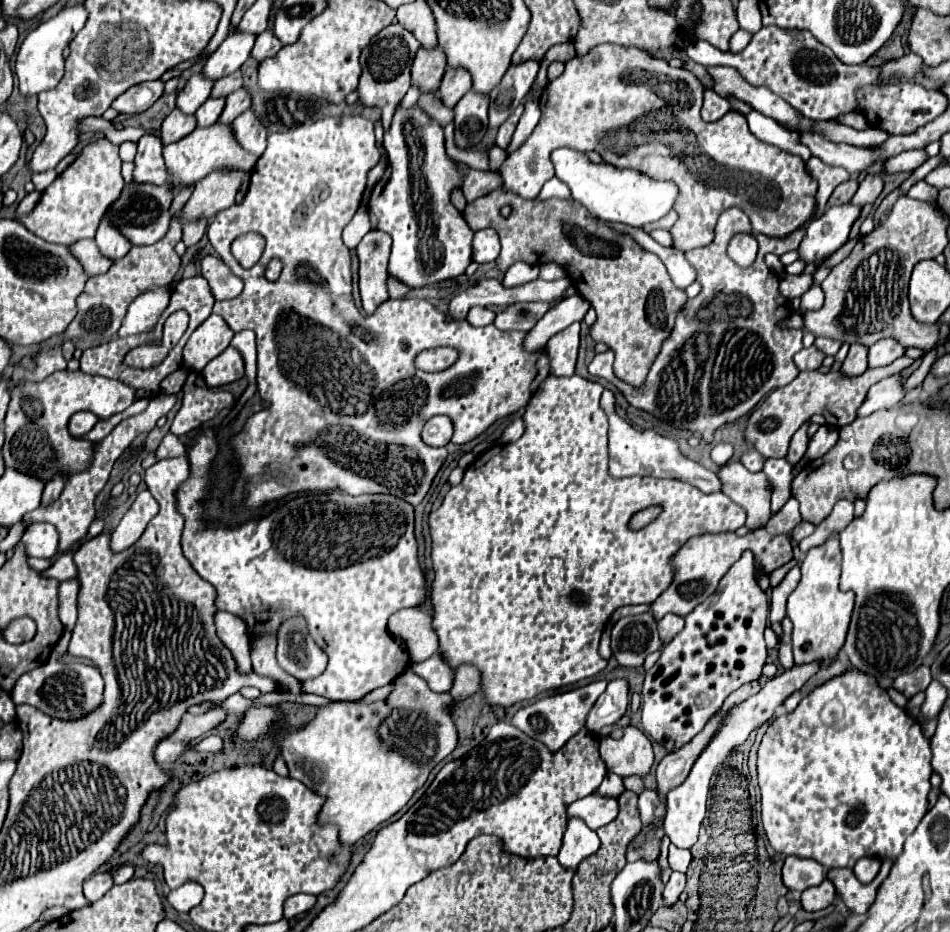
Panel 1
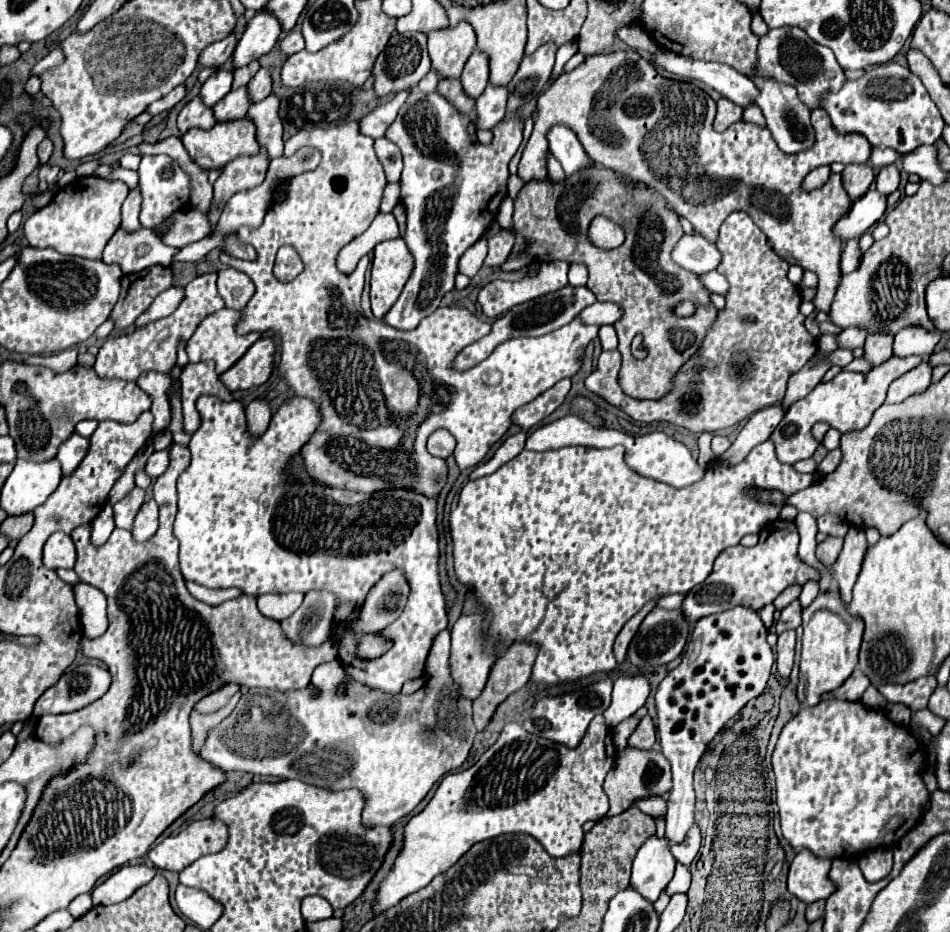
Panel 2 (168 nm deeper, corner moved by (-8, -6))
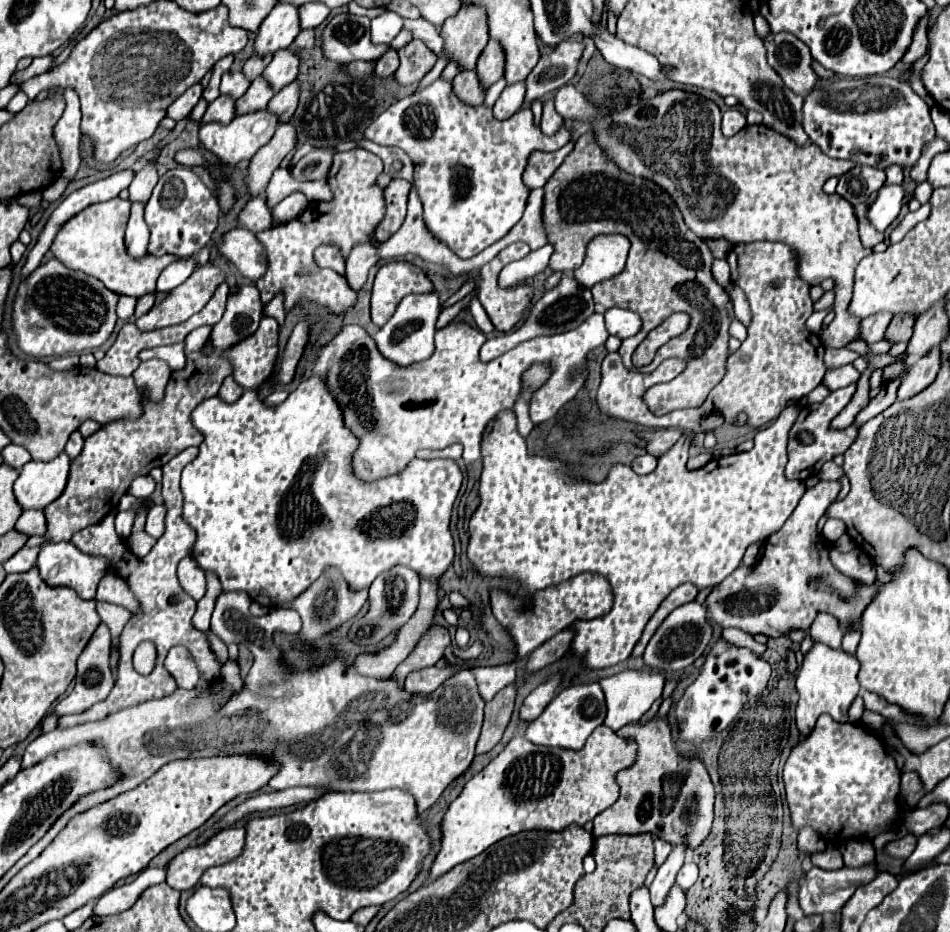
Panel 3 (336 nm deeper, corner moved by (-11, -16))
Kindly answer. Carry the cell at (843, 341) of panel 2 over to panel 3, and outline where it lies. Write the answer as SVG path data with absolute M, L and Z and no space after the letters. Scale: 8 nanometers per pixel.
M879 312L875 316L867 316L861 324L861 336L867 344L875 344L883 338L889 322L891 322L891 312Z

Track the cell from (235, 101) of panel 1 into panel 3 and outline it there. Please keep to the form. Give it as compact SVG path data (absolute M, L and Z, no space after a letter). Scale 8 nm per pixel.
M283 48L275 52L271 64L263 72L263 76L269 80L275 92L293 82L297 74L299 74L299 54L295 52L295 48Z

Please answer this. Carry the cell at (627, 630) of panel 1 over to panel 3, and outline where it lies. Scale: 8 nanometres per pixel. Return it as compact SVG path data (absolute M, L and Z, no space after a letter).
M689 602L689 604L679 606L665 618L665 622L659 626L651 642L647 644L643 660L651 670L677 672L677 670L687 668L687 664L691 666L699 656L703 656L711 640L713 640L713 626L707 620L707 610L703 608L703 604Z

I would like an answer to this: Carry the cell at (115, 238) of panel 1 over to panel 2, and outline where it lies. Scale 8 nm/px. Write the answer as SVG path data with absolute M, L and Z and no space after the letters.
M134 188L130 190L128 198L124 200L124 206L122 206L122 224L120 228L122 230L128 230L128 232L136 232L140 226L140 220L138 220L138 212L140 212L140 190Z

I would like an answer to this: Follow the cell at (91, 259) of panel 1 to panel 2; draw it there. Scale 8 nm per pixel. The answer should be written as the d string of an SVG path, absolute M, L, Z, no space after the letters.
M140 228L132 234L118 230L106 244L102 260L106 264L118 264L124 274L138 274L140 270L154 264L170 266L176 254L178 250L162 244L162 240L152 234L152 230Z

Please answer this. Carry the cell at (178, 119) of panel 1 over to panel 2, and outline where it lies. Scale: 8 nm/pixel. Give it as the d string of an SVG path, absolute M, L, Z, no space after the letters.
M198 96L194 100L190 100L178 114L178 130L182 134L186 134L190 128L210 130L214 124L216 124L216 120L212 116L212 108L206 108Z

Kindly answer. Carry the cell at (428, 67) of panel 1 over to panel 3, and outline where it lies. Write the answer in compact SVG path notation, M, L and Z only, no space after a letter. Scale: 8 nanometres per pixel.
M463 4L451 20L445 20L441 36L445 40L441 56L461 62L465 70L475 68L479 54L489 42L487 12L483 12L483 8L467 8L467 4Z

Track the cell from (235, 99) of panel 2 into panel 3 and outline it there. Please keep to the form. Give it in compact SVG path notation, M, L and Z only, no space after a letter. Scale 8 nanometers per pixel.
M263 76L255 78L249 90L237 100L237 114L247 114L247 112L257 112L261 108L267 108L273 94L275 92L267 84L267 80L263 80Z

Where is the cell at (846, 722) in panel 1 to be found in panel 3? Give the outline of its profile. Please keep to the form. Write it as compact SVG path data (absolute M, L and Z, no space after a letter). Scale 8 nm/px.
M823 714L817 720L815 730L803 738L791 752L785 770L783 782L787 792L787 802L791 810L791 820L795 828L811 826L825 838L845 840L851 836L867 836L877 828L895 828L895 816L899 812L899 768L895 760L885 752L881 738L871 736L857 724L841 724Z

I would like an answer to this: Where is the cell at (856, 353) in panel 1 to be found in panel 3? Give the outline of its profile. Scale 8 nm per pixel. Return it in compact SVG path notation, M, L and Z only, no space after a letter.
M893 316L889 328L887 328L887 338L891 342L901 342L901 340L909 340L913 334L913 324L915 324L917 316Z

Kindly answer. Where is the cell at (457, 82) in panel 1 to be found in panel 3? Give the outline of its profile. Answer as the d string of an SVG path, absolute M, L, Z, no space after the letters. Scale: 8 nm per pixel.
M489 40L485 50L481 52L477 60L477 74L487 88L503 78L503 48L499 48L495 40Z

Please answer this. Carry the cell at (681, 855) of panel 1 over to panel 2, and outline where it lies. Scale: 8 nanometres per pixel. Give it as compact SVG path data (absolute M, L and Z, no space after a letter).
M676 866L676 872L674 872L674 878L670 880L670 884L666 886L666 890L668 890L668 894L672 896L672 894L676 894L676 892L688 892L688 886L690 886L690 878L692 878L692 874L690 874L690 868L686 866Z

